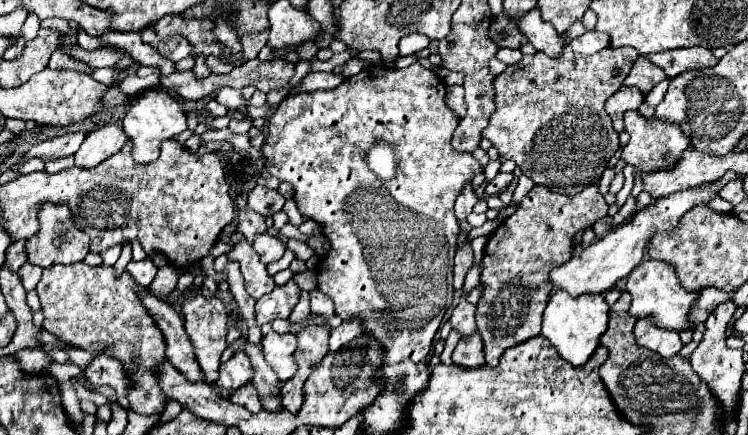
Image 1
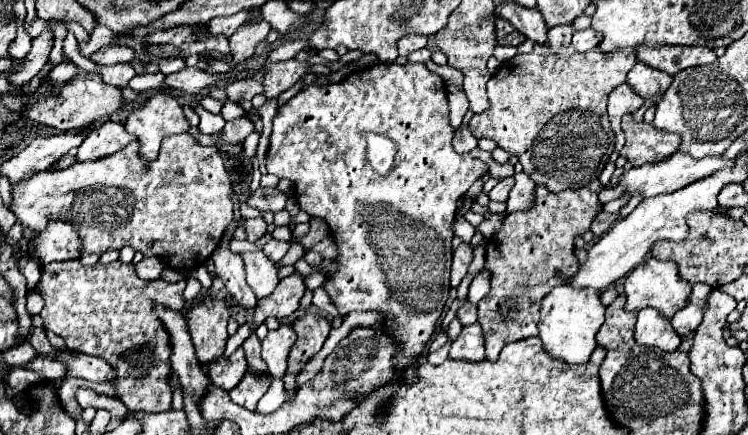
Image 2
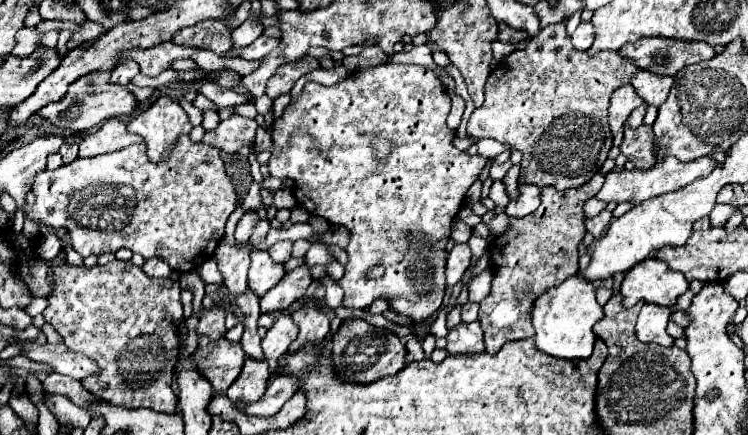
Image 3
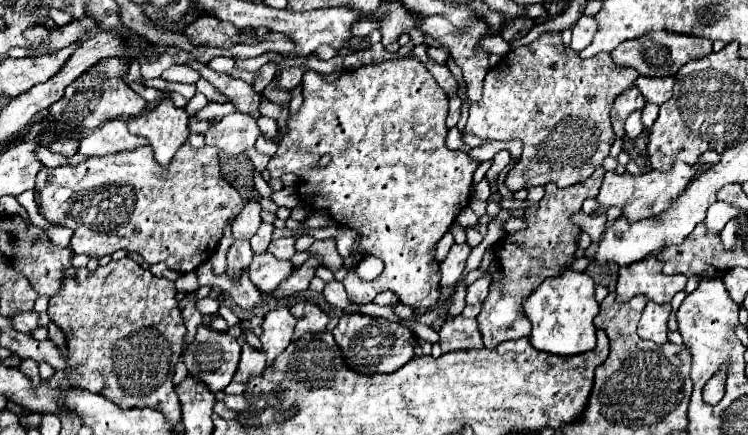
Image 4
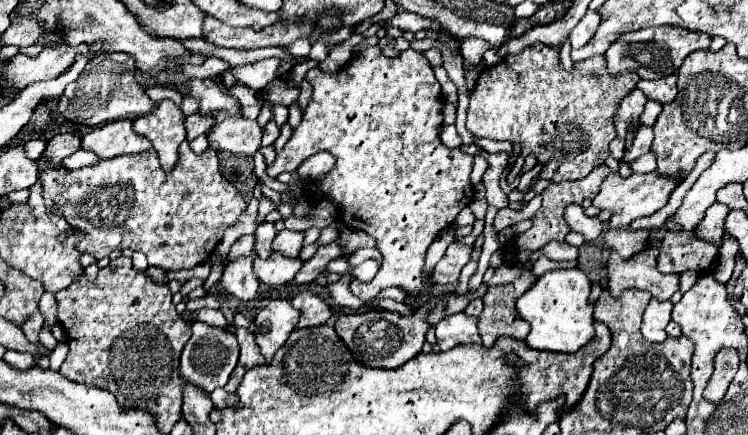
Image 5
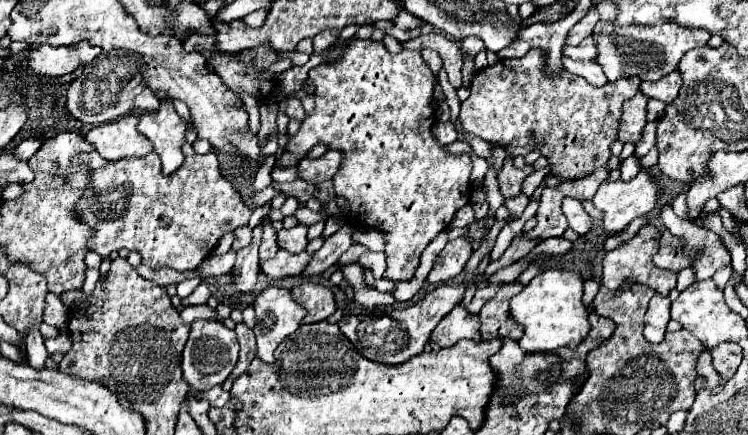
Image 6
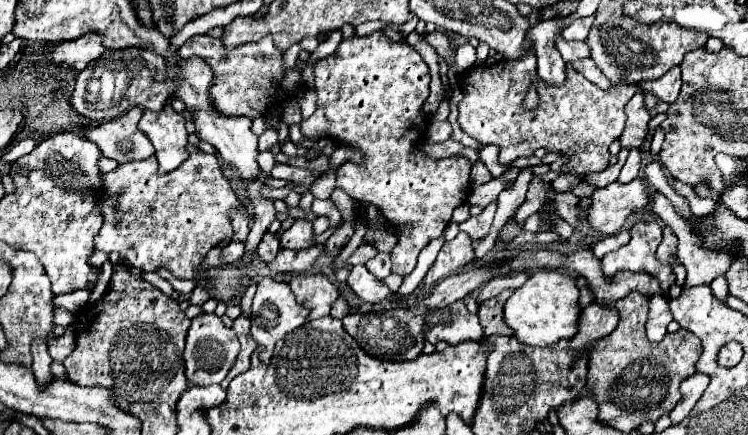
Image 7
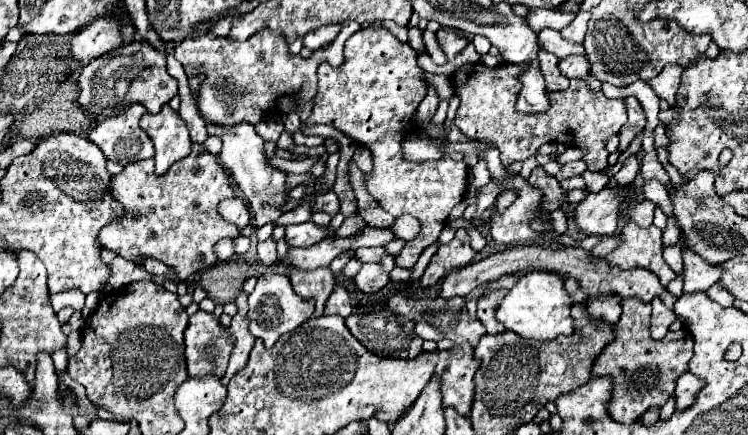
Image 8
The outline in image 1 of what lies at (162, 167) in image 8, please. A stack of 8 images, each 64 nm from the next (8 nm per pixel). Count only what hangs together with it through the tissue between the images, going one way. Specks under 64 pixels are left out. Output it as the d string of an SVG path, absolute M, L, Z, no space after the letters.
M164 90L144 92L124 116L124 132L134 142L132 156L134 156L136 164L148 164L148 162L158 160L160 142L166 140L166 138L178 136L184 130L186 130L186 114L182 110L182 106L178 104L178 100L174 96L170 96L168 92L164 92Z

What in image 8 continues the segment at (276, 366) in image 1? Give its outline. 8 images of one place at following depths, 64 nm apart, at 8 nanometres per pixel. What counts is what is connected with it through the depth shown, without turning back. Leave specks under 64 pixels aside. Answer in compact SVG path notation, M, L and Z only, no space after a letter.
M266 272L266 274L258 276L256 288L248 296L248 306L250 306L250 310L248 310L250 332L252 332L252 336L262 338L266 348L272 348L282 334L298 328L314 314L312 300L300 300L300 296L296 296L296 292L292 292L292 286L288 284L288 276L274 274L274 272Z

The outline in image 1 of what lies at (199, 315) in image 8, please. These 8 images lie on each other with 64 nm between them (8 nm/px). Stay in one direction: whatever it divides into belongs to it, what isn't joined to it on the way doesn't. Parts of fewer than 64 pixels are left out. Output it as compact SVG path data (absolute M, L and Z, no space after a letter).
M242 350L236 352L228 362L220 364L218 374L220 374L216 380L218 388L226 388L226 390L240 388L242 384L252 380L252 366L248 356Z

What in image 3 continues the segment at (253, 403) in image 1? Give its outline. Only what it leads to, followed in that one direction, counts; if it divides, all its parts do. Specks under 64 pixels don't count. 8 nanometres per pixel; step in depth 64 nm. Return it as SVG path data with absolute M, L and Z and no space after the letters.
M246 358L240 376L236 378L236 384L232 384L232 388L226 390L226 396L232 402L236 400L254 402L266 392L268 378L270 378L270 370L268 364L264 364L264 360Z

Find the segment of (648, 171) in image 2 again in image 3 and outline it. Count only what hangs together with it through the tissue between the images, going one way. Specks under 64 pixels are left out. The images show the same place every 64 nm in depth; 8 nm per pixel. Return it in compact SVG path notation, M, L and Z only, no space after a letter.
M666 156L662 164L658 166L652 166L648 170L622 170L620 174L618 172L608 172L606 174L606 182L602 186L602 190L596 194L598 200L602 202L630 202L632 206L634 204L642 204L644 200L648 198L654 198L654 196L660 196L660 194L668 194L668 192L674 192L674 190L680 190L688 184L692 184L694 180L698 178L704 178L708 176L714 168L718 166L718 162L714 162L712 158L704 156L704 158L698 158L698 160L692 160L692 162L680 162L672 156Z

